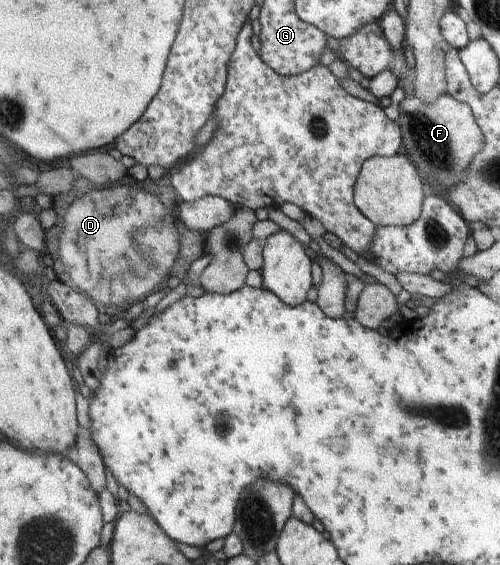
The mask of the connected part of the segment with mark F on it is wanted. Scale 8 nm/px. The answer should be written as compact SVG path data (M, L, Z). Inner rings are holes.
M445 93L432 104L421 103L415 97L405 95L397 109L396 122L402 137L402 152L415 166L421 179L431 178L437 191L450 190L462 178L471 158L484 144L469 106Z

